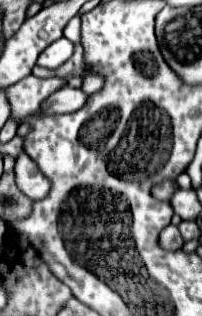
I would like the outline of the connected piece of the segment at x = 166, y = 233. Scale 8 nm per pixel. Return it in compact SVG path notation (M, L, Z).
M167 225L161 233L159 233L159 245L165 251L177 251L183 247L183 239L179 235L179 229L175 225Z

